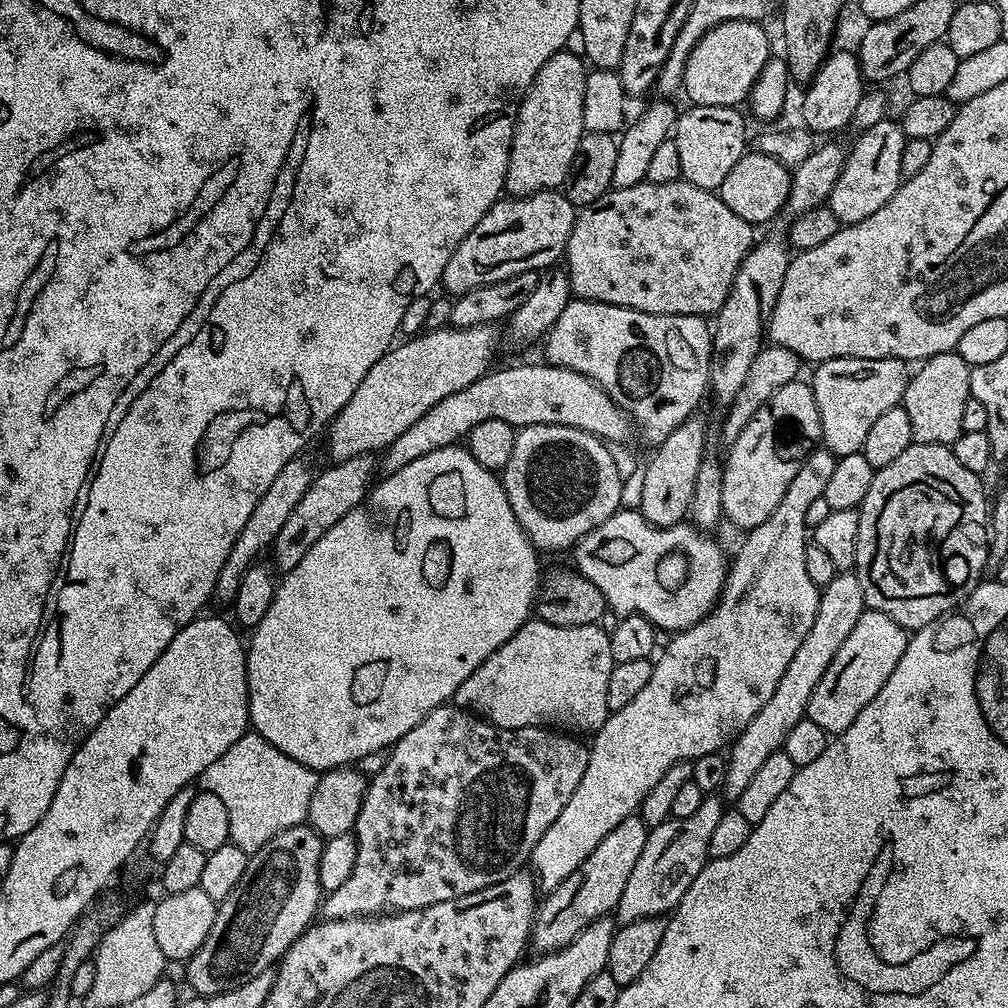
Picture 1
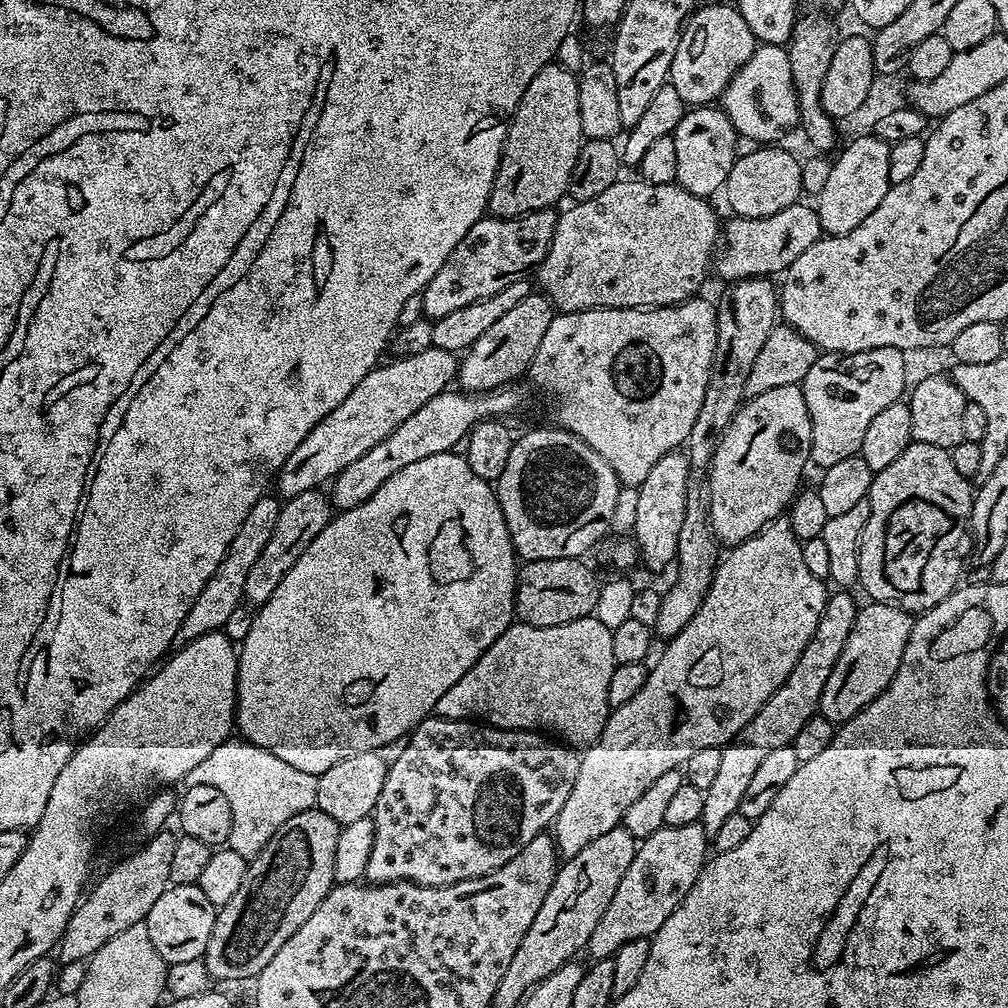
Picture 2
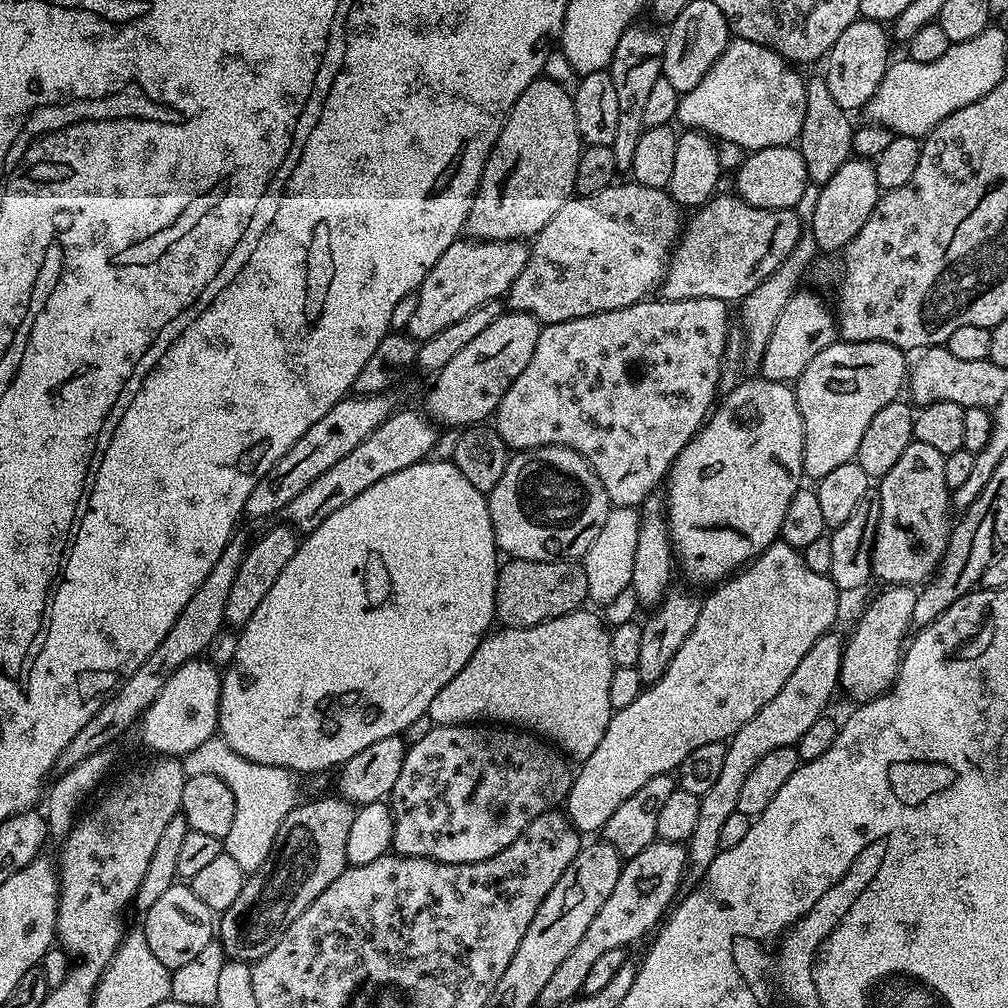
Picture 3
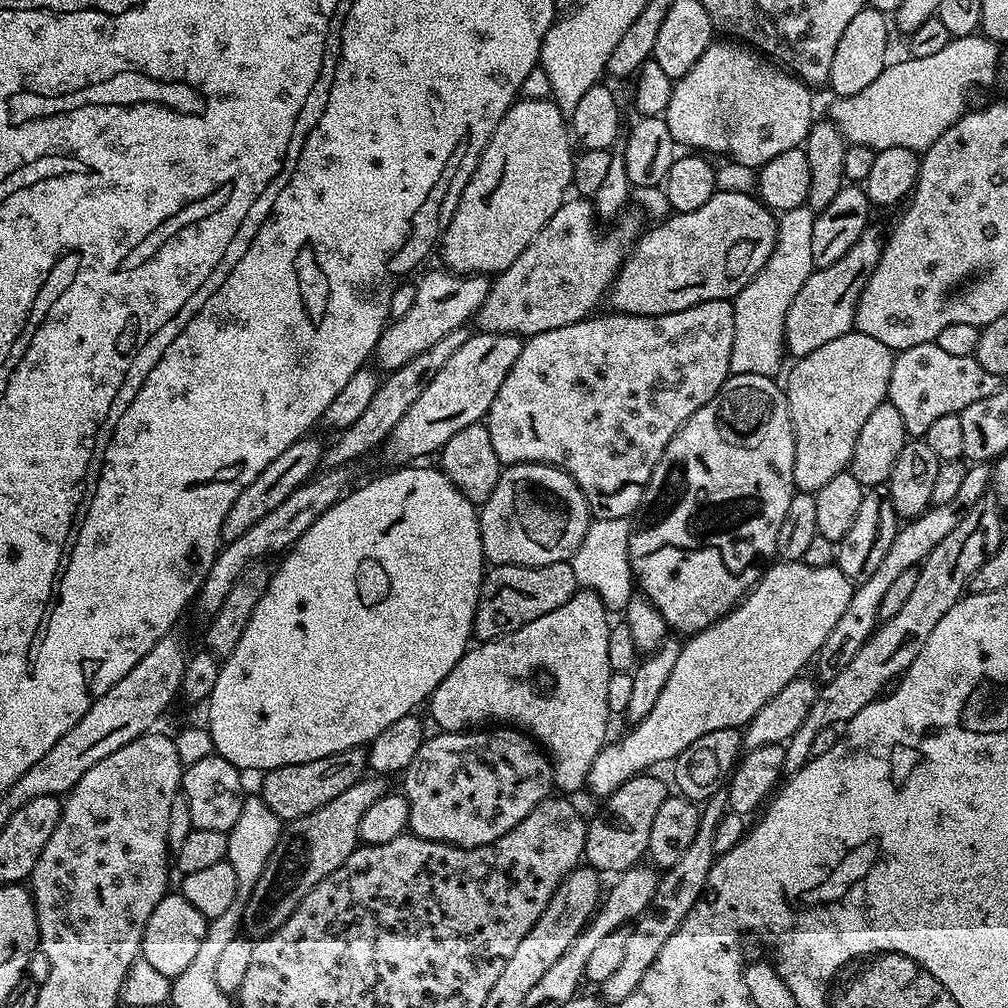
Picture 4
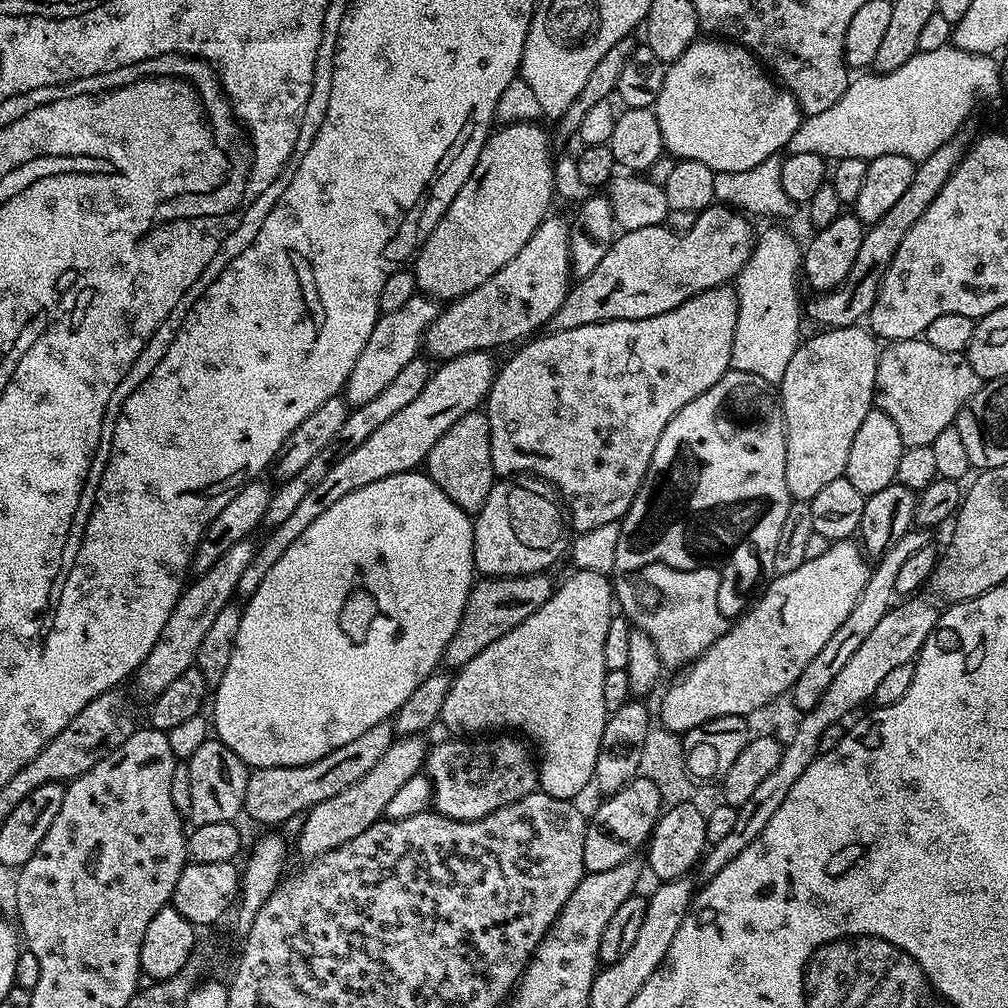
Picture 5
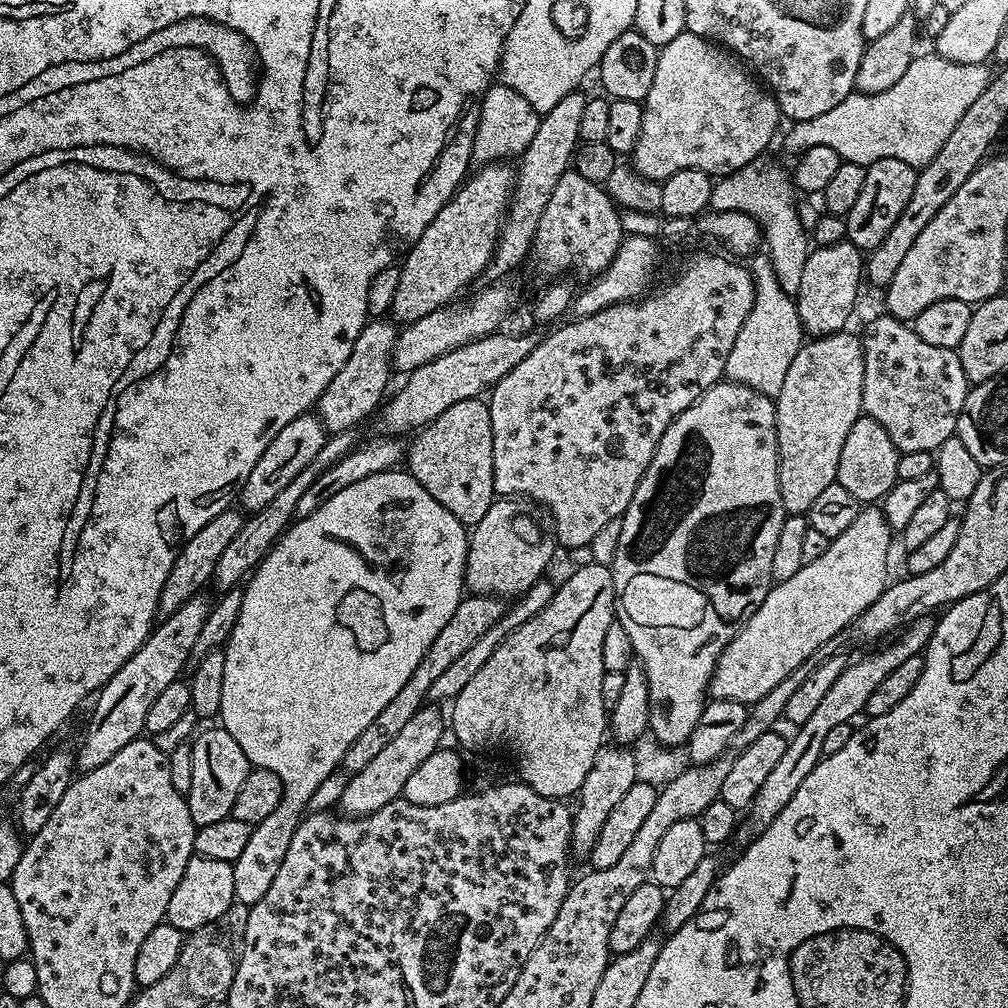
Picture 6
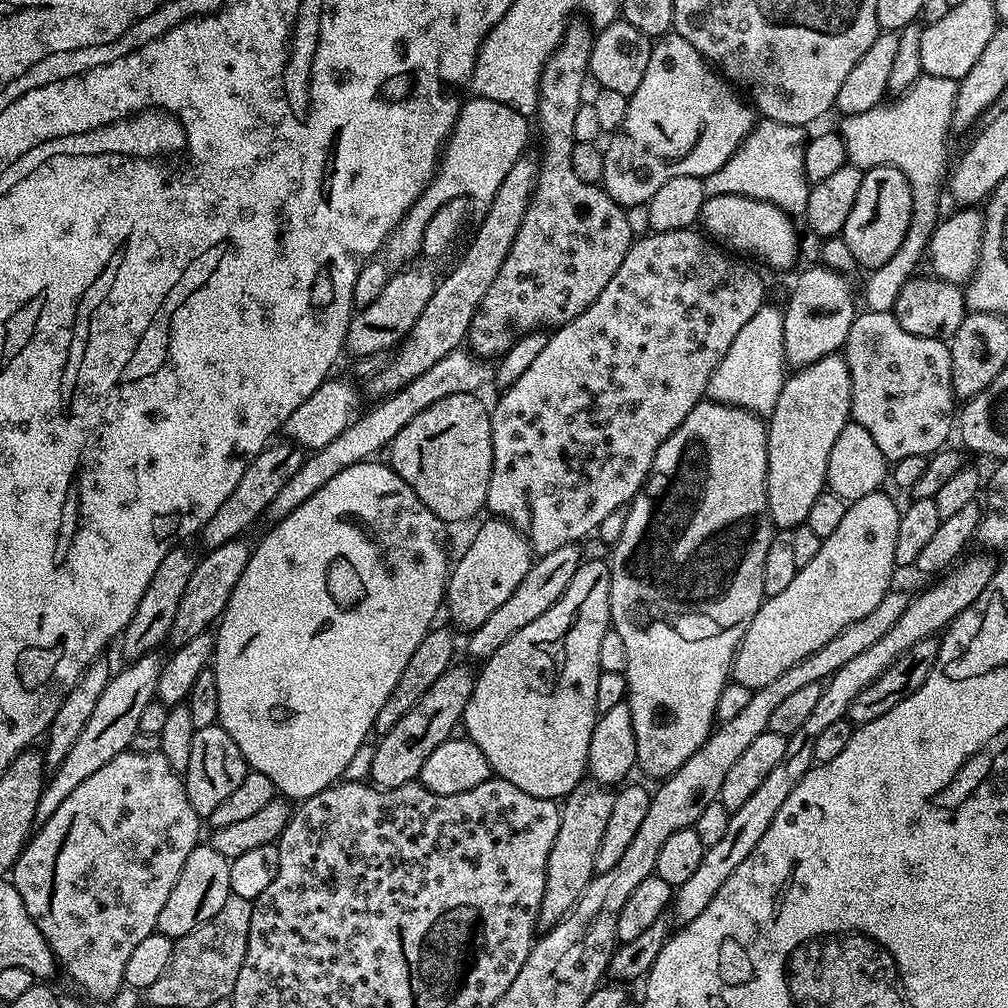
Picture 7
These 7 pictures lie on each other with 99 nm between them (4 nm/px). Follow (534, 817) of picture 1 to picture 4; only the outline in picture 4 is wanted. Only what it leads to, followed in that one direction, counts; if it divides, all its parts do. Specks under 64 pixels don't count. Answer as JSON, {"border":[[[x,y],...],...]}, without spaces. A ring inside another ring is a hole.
{"border":[[[496,726],[491,730],[469,730],[467,732],[437,731],[435,735],[429,735],[425,739],[424,745],[418,750],[418,754],[414,754],[414,762],[410,762],[410,766],[404,769],[402,773],[402,779],[404,779],[402,795],[408,803],[408,828],[411,835],[421,836],[427,840],[442,842],[443,844],[453,844],[459,848],[486,846],[500,838],[502,834],[514,830],[514,826],[518,826],[518,822],[522,822],[522,818],[526,818],[526,814],[530,814],[530,810],[534,810],[534,806],[538,806],[543,800],[547,800],[549,796],[553,795],[552,762],[548,759],[543,747],[531,735],[507,726]]]}

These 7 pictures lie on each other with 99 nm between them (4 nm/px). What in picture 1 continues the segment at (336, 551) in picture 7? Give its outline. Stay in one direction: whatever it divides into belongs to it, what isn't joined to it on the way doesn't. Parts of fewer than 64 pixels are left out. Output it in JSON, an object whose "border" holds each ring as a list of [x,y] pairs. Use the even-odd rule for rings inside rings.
{"border":[[[453,446],[434,450],[422,458],[414,458],[414,462],[410,462],[410,466],[402,466],[402,470],[387,473],[383,478],[385,480],[380,485],[377,483],[365,496],[363,504],[354,506],[354,510],[350,510],[350,514],[346,514],[346,518],[334,522],[334,526],[330,526],[330,530],[326,530],[326,534],[322,534],[322,538],[318,538],[318,542],[314,542],[314,546],[310,546],[310,550],[306,550],[306,554],[302,554],[302,562],[298,562],[298,566],[294,566],[294,570],[283,573],[282,579],[276,585],[274,598],[270,602],[270,610],[266,610],[266,618],[262,618],[262,622],[258,622],[258,626],[251,629],[252,641],[249,639],[246,644],[248,719],[251,727],[262,738],[266,738],[266,742],[270,742],[270,746],[278,746],[278,750],[282,750],[282,754],[290,754],[290,758],[294,758],[294,762],[302,762],[302,766],[313,768],[317,774],[323,774],[330,768],[355,765],[362,758],[366,758],[366,754],[391,749],[396,741],[403,738],[410,730],[414,730],[414,726],[418,726],[418,722],[422,722],[432,711],[445,707],[455,697],[458,686],[462,686],[462,682],[466,682],[466,678],[470,678],[470,674],[474,674],[474,670],[478,670],[478,666],[482,666],[482,662],[486,662],[486,658],[490,658],[490,654],[494,654],[494,650],[498,650],[498,646],[502,646],[502,642],[506,642],[529,620],[533,615],[536,598],[542,587],[541,553],[532,545],[530,538],[522,530],[518,518],[514,518],[514,510],[510,510],[510,498],[506,498],[506,490],[501,477],[497,473],[491,472],[486,466],[482,466],[482,462],[474,462],[467,447]]]}

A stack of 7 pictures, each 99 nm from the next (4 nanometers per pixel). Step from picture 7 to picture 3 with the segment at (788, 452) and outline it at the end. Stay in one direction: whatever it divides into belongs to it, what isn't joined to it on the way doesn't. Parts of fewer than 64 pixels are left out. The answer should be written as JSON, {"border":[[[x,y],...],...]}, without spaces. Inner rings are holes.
{"border":[[[840,340],[826,346],[826,350],[822,350],[822,354],[818,354],[818,358],[814,358],[814,362],[806,366],[806,370],[802,370],[800,377],[794,381],[794,391],[798,410],[802,414],[804,431],[802,462],[805,477],[813,476],[813,481],[819,482],[837,466],[846,466],[855,461],[858,446],[862,442],[862,434],[866,434],[866,426],[870,426],[874,414],[878,414],[882,406],[897,399],[905,391],[910,364],[909,361],[904,361],[904,356],[906,356],[905,349],[886,342]]]}

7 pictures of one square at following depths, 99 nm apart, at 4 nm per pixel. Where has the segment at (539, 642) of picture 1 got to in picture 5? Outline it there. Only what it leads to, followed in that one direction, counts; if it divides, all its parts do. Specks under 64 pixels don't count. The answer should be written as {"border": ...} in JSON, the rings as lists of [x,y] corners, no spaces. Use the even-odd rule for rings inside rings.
{"border":[[[576,570],[573,573],[569,580],[555,585],[546,606],[538,606],[526,622],[518,622],[510,634],[502,634],[498,642],[486,646],[478,658],[470,658],[470,662],[466,662],[452,676],[450,694],[446,694],[446,702],[442,702],[439,718],[439,723],[445,724],[452,734],[511,730],[529,741],[532,739],[538,753],[539,791],[570,801],[575,801],[576,795],[587,784],[593,783],[598,746],[602,746],[602,730],[610,715],[606,702],[602,702],[602,678],[606,671],[602,645],[606,643],[606,630],[610,630],[614,615],[614,585],[611,579],[603,572]]]}

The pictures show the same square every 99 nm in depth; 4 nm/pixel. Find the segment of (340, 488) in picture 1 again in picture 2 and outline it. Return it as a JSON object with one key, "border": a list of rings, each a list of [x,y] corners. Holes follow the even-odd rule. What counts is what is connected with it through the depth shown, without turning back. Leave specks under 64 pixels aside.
{"border":[[[320,490],[303,492],[287,497],[281,503],[278,522],[274,522],[274,534],[270,534],[262,554],[258,554],[258,559],[254,561],[254,566],[246,577],[244,600],[249,605],[259,606],[268,601],[278,582],[282,582],[286,570],[290,570],[290,566],[294,566],[294,562],[302,558],[302,550],[306,550],[306,546],[310,546],[310,542],[314,542],[314,538],[318,538],[318,534],[322,534],[325,526],[332,521],[334,509],[329,497],[322,493]]]}

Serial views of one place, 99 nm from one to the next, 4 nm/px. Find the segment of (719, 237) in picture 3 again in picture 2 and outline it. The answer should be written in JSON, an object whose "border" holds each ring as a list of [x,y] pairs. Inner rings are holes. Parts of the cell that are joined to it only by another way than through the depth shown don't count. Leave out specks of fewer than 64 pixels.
{"border":[[[804,203],[791,204],[786,210],[778,210],[778,214],[766,218],[733,215],[732,221],[723,225],[722,243],[714,256],[714,272],[716,268],[724,282],[749,280],[755,276],[772,278],[775,272],[776,275],[784,273],[798,254],[822,239],[816,209],[811,203]]]}

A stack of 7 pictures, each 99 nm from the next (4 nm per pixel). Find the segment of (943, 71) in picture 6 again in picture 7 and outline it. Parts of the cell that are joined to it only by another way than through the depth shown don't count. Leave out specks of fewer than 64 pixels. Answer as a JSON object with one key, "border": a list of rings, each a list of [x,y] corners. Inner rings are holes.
{"border":[[[922,74],[918,78],[918,82],[914,82],[914,86],[910,86],[910,90],[906,90],[902,95],[888,102],[888,164],[898,170],[902,170],[902,174],[906,174],[906,182],[910,182],[912,203],[915,207],[912,209],[912,225],[908,228],[908,233],[900,249],[892,255],[890,262],[871,269],[867,273],[868,281],[864,284],[863,304],[867,311],[891,312],[898,296],[898,290],[902,288],[906,281],[912,279],[917,271],[916,266],[919,262],[921,264],[922,259],[925,257],[932,231],[936,229],[938,223],[938,215],[936,216],[936,212],[932,207],[939,202],[940,188],[942,192],[942,185],[946,180],[944,163],[947,162],[948,156],[944,153],[944,147],[948,144],[948,132],[950,133],[950,125],[952,123],[956,90],[957,81],[955,80]]]}

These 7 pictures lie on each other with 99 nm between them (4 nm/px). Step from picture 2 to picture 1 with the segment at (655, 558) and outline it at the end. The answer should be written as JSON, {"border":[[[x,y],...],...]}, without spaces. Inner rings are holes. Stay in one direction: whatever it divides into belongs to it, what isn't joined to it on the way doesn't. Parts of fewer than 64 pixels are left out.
{"border":[[[697,414],[682,422],[682,426],[678,426],[678,430],[670,434],[670,438],[655,445],[653,452],[656,453],[644,464],[646,479],[638,511],[651,524],[657,526],[679,524],[689,515],[694,498],[694,482],[698,482],[698,466],[702,464],[704,457],[706,433],[702,416]]]}

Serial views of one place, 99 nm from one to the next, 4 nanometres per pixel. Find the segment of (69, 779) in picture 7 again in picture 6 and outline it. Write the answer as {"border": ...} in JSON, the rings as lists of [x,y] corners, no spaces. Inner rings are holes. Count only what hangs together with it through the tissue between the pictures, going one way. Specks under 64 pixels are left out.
{"border":[[[204,594],[192,596],[190,602],[178,606],[174,614],[163,617],[144,640],[143,646],[104,683],[95,697],[96,705],[92,708],[84,741],[81,742],[80,749],[75,749],[74,752],[74,764],[81,773],[102,766],[102,762],[110,762],[110,758],[114,758],[114,754],[118,754],[122,746],[144,732],[150,705],[154,703],[154,698],[158,698],[161,690],[166,690],[166,686],[181,679],[180,671],[193,657],[194,642],[198,640],[198,633],[202,631],[202,625],[211,609],[212,604]]]}

